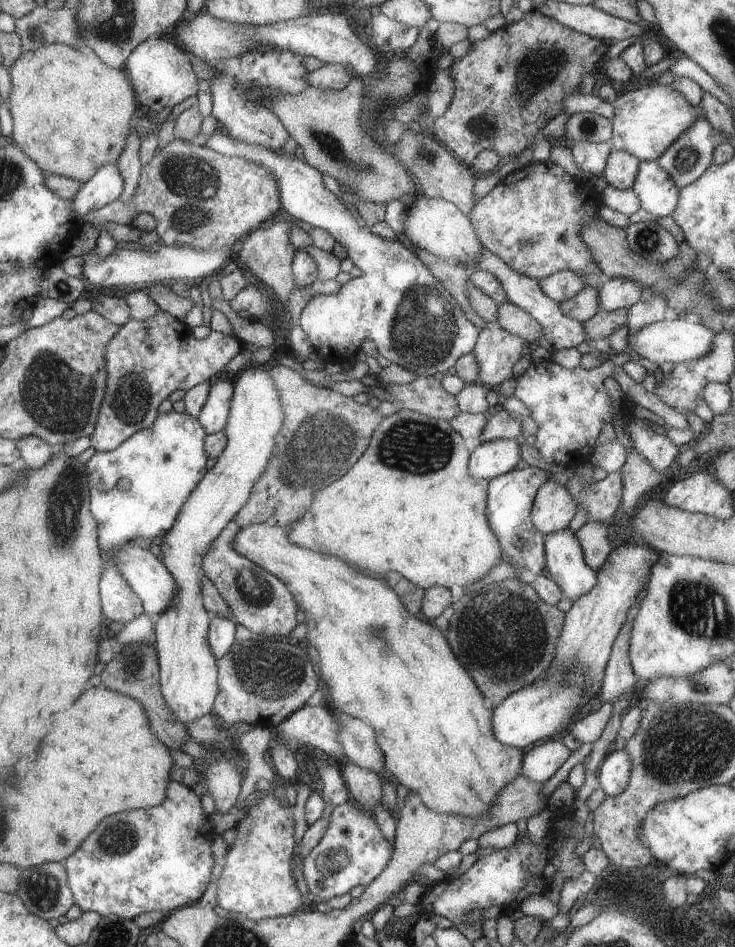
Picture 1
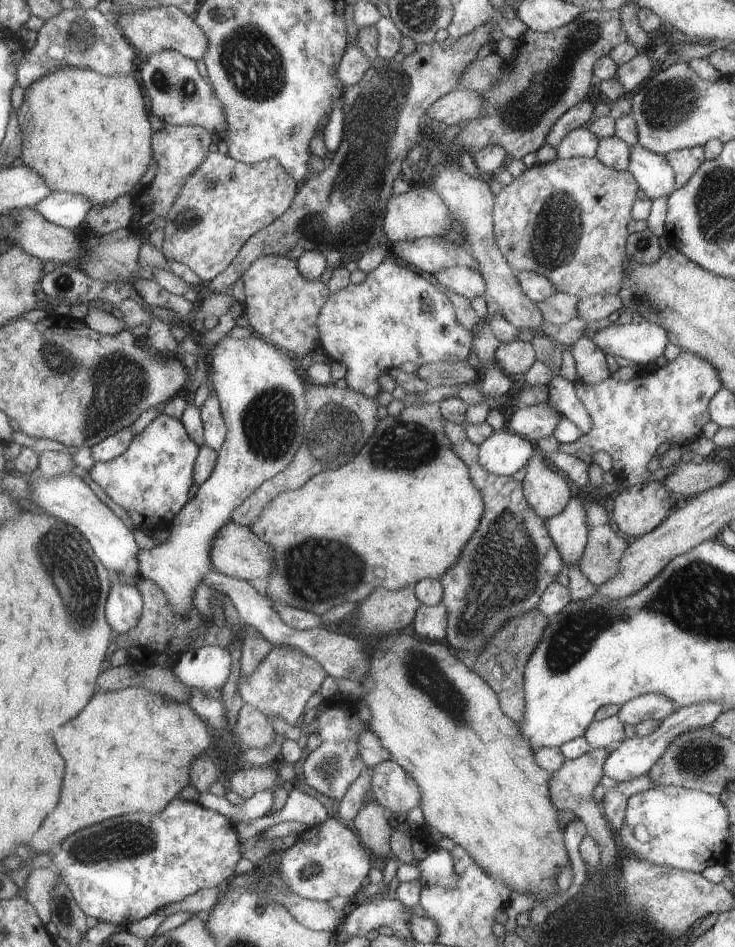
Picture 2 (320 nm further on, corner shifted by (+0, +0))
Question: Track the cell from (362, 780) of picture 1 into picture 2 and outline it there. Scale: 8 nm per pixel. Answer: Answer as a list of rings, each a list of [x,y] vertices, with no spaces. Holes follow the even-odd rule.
[[[372,798],[362,806],[352,821],[352,827],[361,834],[362,844],[370,848],[375,860],[393,855],[389,844],[393,831],[388,818],[387,809]]]

